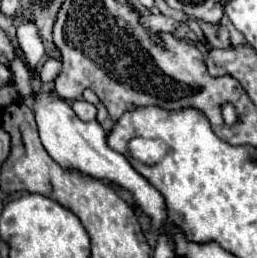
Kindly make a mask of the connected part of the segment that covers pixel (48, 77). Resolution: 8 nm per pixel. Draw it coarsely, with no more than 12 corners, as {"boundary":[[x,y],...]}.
{"boundary":[[48,59],[40,71],[40,79],[54,81],[62,67],[60,61]]}

